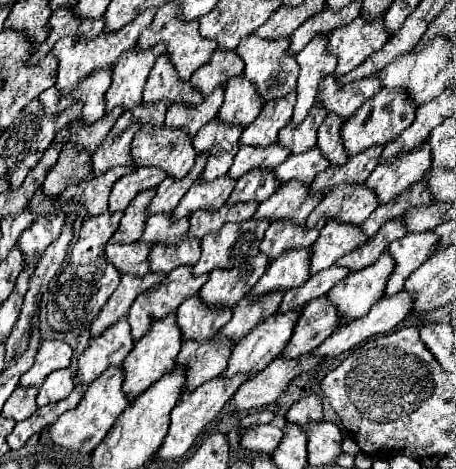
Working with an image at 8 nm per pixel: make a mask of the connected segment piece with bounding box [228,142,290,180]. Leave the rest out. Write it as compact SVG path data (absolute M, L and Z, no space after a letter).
M278 142L266 148L252 148L252 146L242 146L238 154L234 156L234 164L228 170L228 176L234 176L234 180L242 178L246 172L254 168L262 170L274 170L278 164L282 164L290 152L282 148Z

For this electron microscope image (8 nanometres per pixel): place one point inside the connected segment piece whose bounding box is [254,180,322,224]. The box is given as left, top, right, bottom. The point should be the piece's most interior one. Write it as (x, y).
(292, 201)

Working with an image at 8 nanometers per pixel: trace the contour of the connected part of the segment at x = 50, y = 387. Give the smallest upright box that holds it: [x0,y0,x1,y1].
[36,368,74,406]

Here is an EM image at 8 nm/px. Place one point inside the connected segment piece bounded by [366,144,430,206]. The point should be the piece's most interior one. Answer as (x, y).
(387, 181)

